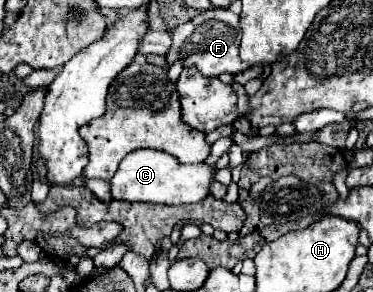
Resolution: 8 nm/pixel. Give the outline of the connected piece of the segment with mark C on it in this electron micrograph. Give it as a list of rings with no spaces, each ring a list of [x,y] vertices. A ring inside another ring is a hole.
[[[135,150],[121,160],[119,170],[111,178],[111,196],[115,200],[125,200],[125,202],[161,202],[161,204],[175,204],[175,206],[193,204],[193,202],[201,202],[203,198],[207,198],[211,194],[211,184],[215,182],[215,172],[217,172],[217,168],[209,166],[205,162],[191,166],[191,164],[177,162],[177,158],[167,152]]]

